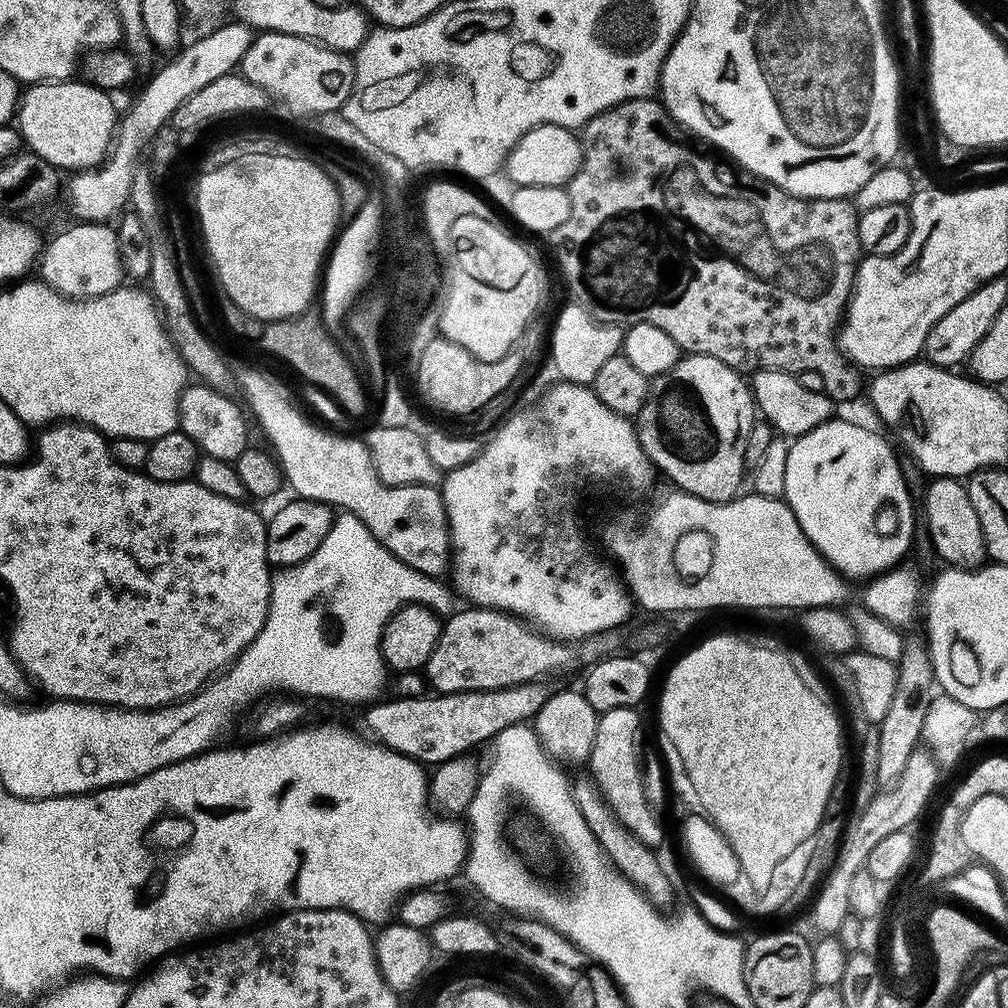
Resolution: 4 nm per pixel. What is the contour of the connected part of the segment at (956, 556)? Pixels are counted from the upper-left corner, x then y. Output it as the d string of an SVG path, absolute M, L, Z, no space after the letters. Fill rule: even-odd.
M938 476L927 481L929 484L924 488L924 520L922 516L922 524L928 527L928 540L932 543L932 548L941 556L945 561L943 562L949 568L967 568L969 570L974 568L985 567L986 561L988 560L988 551L986 550L986 538L982 534L982 526L978 523L978 514L974 510L974 506L970 503L970 494L968 493L967 487L957 477L954 476Z

